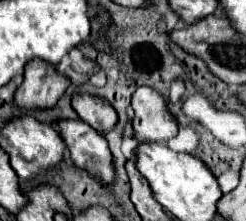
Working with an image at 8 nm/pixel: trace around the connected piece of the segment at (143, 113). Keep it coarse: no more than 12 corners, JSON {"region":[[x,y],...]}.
{"region":[[137,88],[131,106],[137,142],[167,142],[175,116],[153,88]]}

